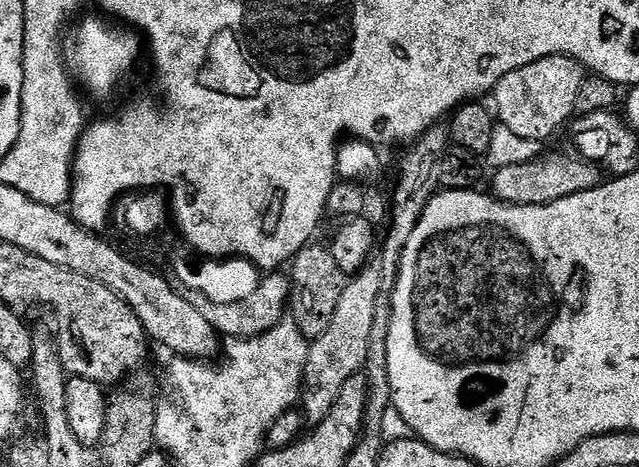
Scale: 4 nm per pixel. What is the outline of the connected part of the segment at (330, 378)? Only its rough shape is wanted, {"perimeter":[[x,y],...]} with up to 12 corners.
{"perimeter":[[383,271],[348,281],[306,351],[301,411],[318,424],[366,367]]}

